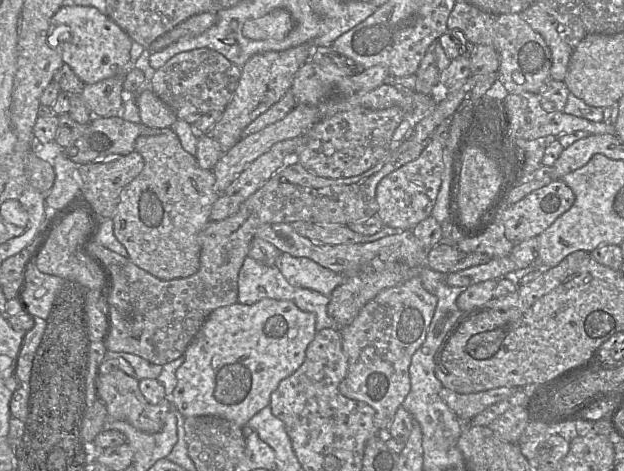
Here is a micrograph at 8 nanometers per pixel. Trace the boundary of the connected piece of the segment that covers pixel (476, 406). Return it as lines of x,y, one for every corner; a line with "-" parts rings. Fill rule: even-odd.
500,387
475,394
457,394
442,388
440,397
462,421
470,421
485,409
500,401
508,399
523,387

